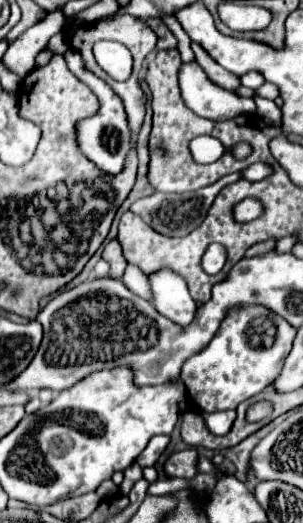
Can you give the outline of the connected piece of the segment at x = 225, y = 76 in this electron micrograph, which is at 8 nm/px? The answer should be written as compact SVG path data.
M195 54L195 59L214 84L218 84L226 90L234 90L238 86L236 78L234 78L234 86L232 86L232 74L228 70L224 70L220 64L216 64L209 54L208 56L202 56L202 58L196 58Z

